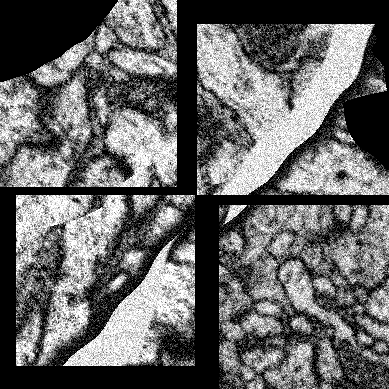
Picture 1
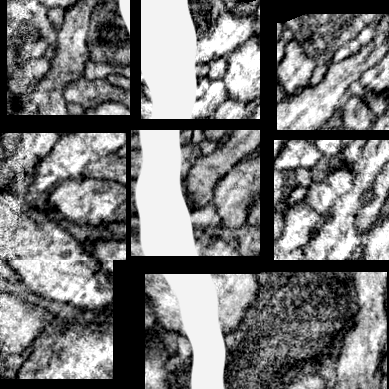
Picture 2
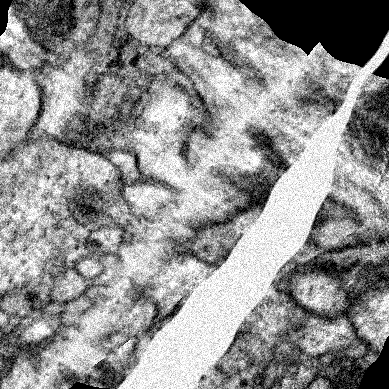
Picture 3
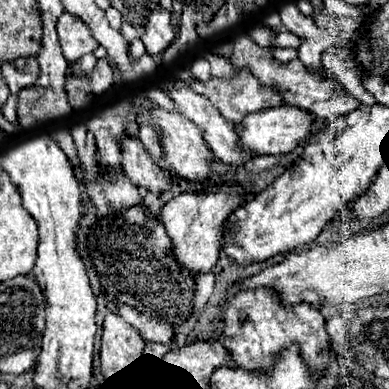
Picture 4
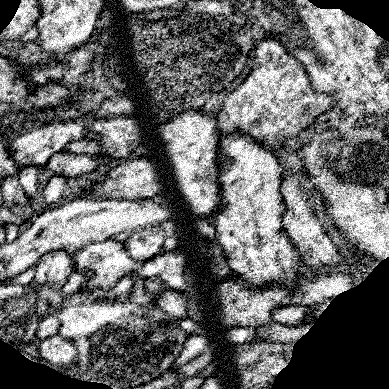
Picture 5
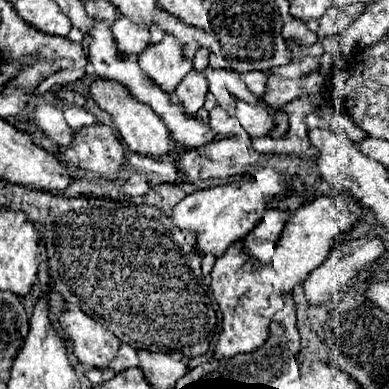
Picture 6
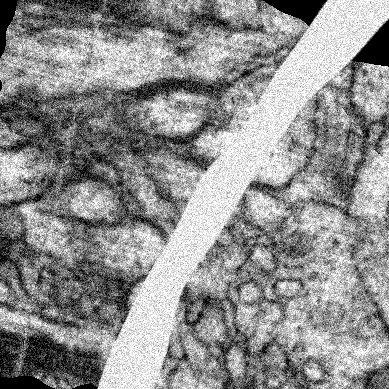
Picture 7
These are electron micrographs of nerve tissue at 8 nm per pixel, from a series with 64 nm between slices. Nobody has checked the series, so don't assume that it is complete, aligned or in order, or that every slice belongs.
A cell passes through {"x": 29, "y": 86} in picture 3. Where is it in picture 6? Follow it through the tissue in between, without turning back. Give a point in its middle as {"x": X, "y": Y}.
{"x": 5, "y": 258}

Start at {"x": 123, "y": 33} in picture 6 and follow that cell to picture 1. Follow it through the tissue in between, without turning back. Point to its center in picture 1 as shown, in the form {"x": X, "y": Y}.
{"x": 328, "y": 366}

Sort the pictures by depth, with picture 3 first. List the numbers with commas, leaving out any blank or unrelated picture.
3, 7, 1, 4, 2, 5, 6

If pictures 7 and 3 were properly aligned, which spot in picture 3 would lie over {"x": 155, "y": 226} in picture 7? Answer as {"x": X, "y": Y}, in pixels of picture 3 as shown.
{"x": 183, "y": 256}

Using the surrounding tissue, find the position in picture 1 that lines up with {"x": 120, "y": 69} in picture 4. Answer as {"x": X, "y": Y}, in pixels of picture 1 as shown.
{"x": 336, "y": 300}

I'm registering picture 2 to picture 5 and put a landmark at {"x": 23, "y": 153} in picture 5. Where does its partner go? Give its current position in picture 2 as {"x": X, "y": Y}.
{"x": 376, "y": 158}

